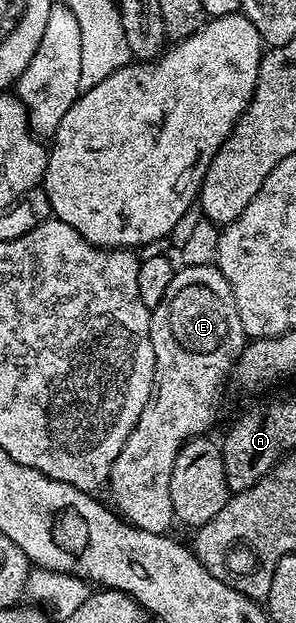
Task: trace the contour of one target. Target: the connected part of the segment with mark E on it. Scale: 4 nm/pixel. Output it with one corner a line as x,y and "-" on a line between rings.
216,264
178,268
171,279
171,287
167,287
167,295
163,295
163,303
150,312
149,330
151,347
155,351
153,390
147,407
143,407
143,415
139,415
139,423
135,423
131,435
127,435
127,443
123,443
123,451
119,451
111,467
107,489
113,492
116,510
129,524
143,531
168,534
169,524
175,521
171,507
171,471
175,471
175,459
186,441
210,432
208,429
221,405
221,388
229,373
231,377
234,372
247,338
231,283
227,283

